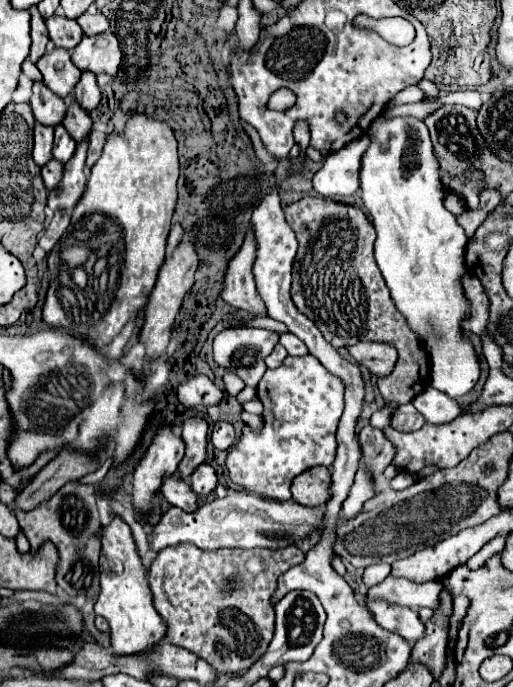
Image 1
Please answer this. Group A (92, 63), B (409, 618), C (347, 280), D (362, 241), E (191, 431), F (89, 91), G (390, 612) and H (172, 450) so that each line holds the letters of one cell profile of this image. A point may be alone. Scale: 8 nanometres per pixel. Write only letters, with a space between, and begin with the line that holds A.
A
B G
C D
E
F
H

